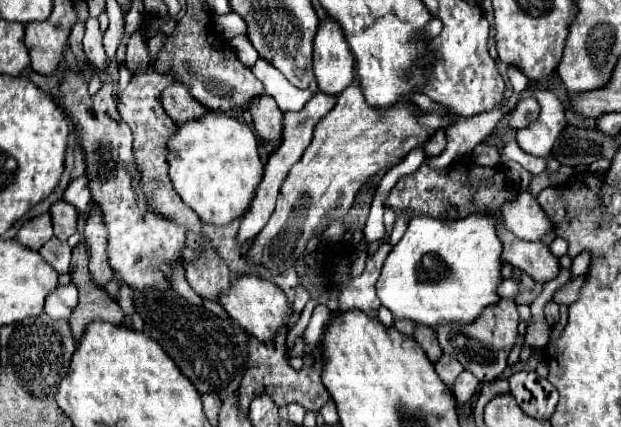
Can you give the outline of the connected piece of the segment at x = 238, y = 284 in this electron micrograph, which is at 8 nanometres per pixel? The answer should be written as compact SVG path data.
M238 275L232 287L220 295L220 305L244 331L262 343L270 343L276 335L276 329L288 327L292 317L292 307L286 301L286 295L272 281L264 281L258 275Z

